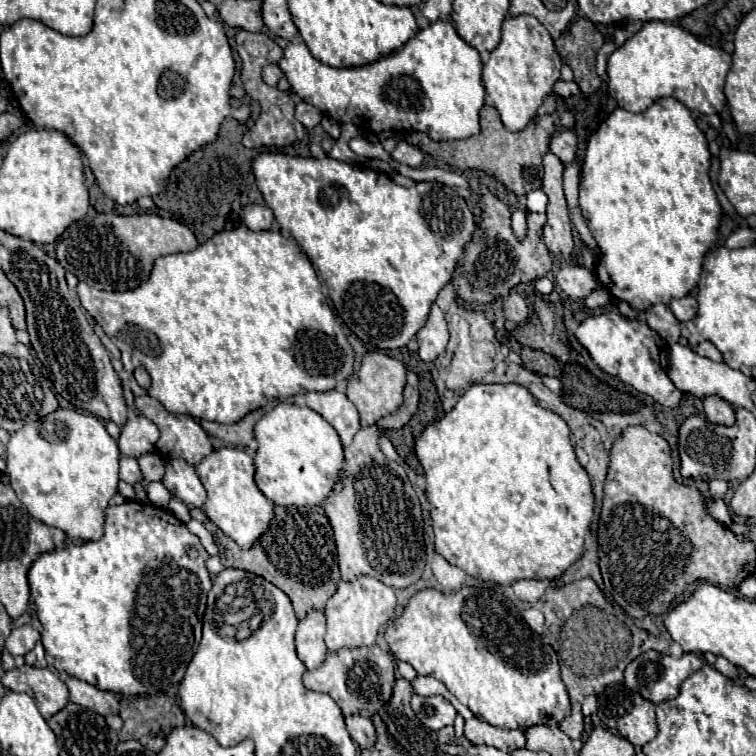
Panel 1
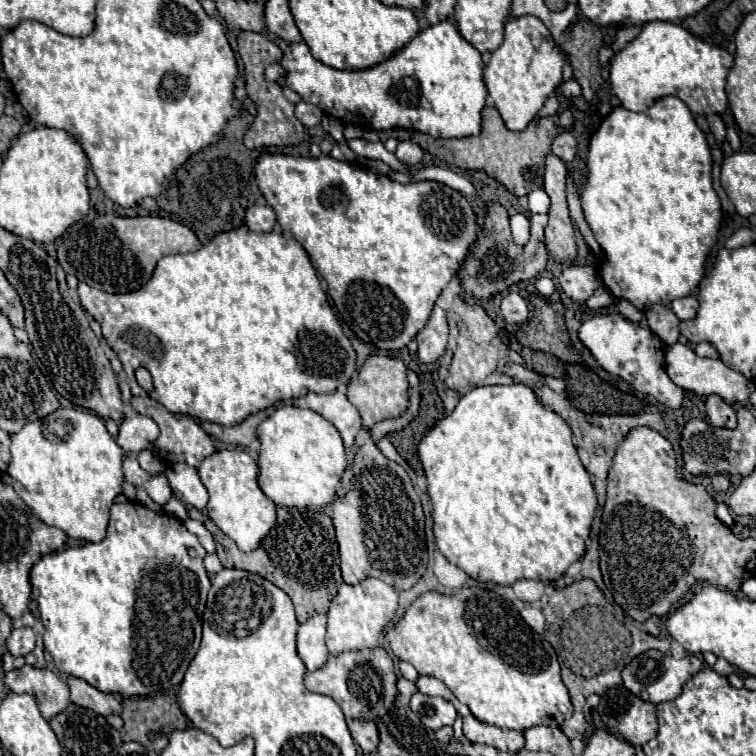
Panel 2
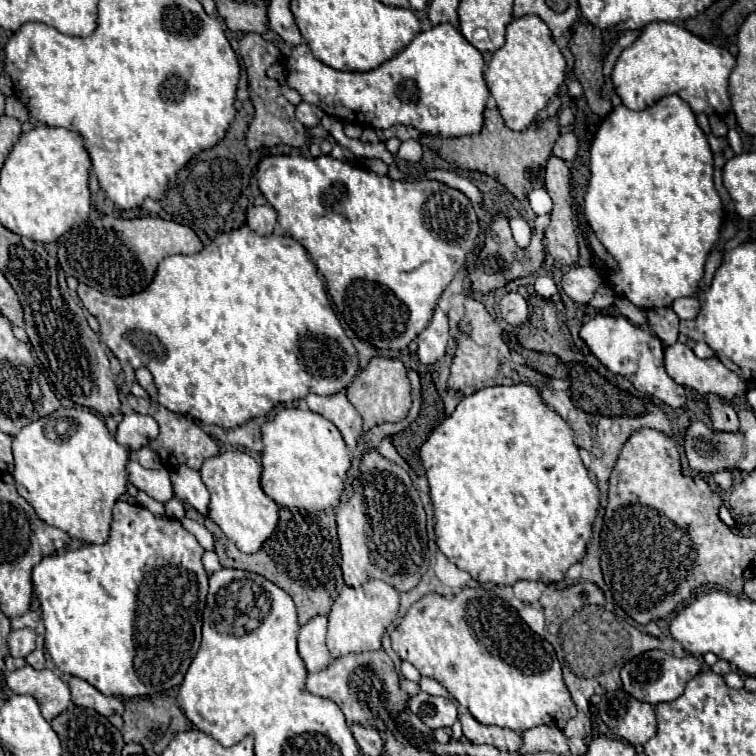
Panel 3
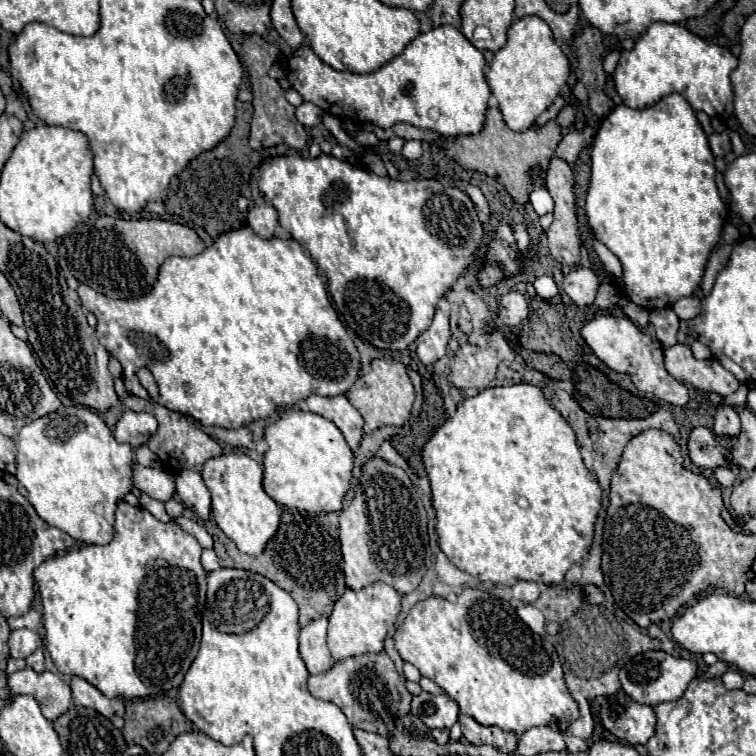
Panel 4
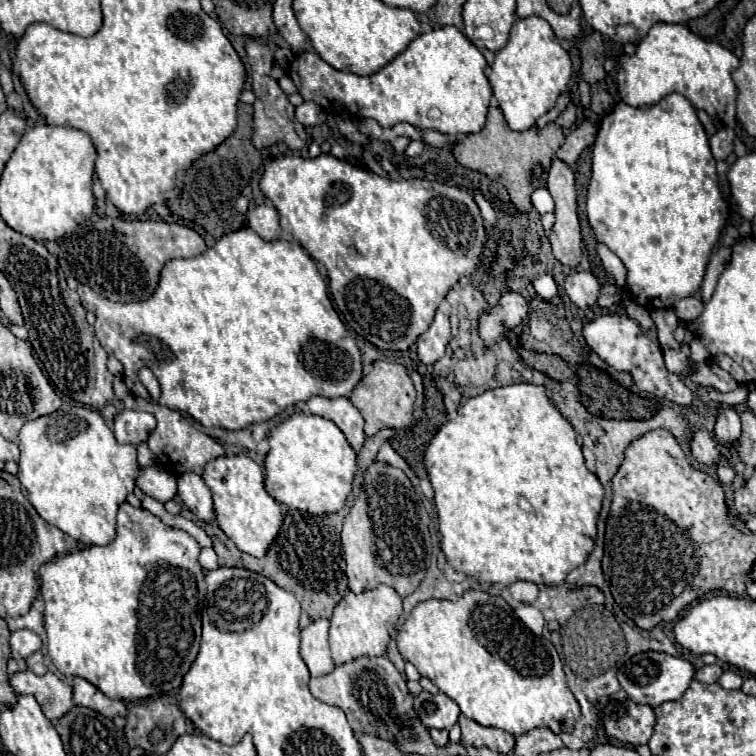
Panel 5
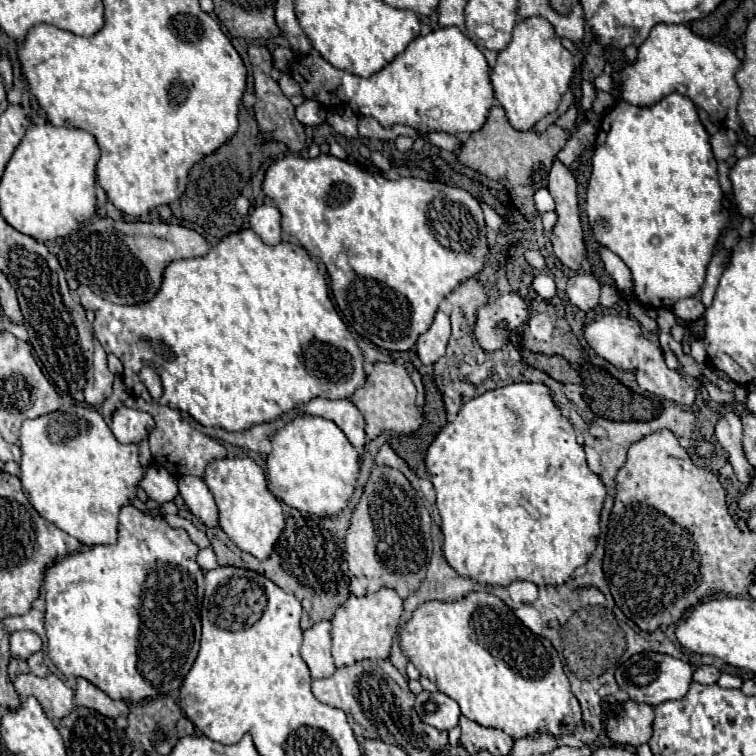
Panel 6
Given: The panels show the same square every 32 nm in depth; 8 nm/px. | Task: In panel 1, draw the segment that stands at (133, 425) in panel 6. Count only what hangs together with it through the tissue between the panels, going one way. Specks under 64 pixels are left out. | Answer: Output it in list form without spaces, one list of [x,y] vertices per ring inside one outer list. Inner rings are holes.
[[[130,416],[126,426],[122,428],[118,448],[122,456],[140,458],[154,450],[158,440],[158,428],[144,416]]]

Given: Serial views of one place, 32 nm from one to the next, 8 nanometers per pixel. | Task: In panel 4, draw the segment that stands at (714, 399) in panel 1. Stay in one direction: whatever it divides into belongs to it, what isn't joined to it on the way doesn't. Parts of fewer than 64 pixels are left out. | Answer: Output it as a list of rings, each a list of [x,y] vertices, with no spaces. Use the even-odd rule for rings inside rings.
[[[716,404],[714,408],[714,432],[718,436],[736,436],[740,432],[740,418],[728,404]]]

